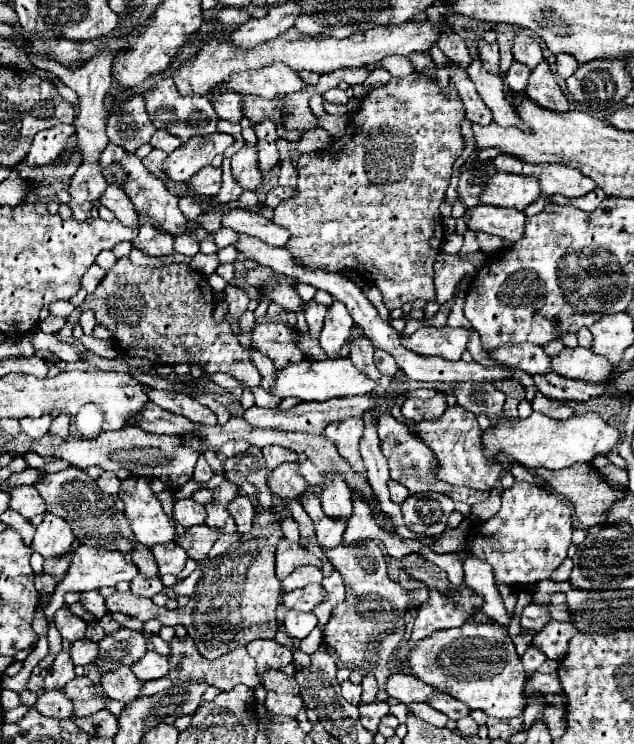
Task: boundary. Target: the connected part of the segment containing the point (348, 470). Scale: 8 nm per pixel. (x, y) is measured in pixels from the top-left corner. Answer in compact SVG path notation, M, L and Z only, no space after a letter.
M255 428L255 430L249 430L249 444L255 444L255 446L259 446L259 442L267 442L267 444L279 444L279 446L285 446L285 448L291 448L291 450L295 450L297 452L297 456L299 456L299 464L301 464L301 476L305 476L305 480L311 484L311 486L321 486L323 482L325 482L325 474L341 474L343 476L343 480L347 482L347 486L349 486L349 490L355 494L361 494L363 496L363 500L369 504L369 508L371 508L371 512L373 512L373 516L375 518L381 518L383 522L385 522L385 526L391 530L391 534L397 534L395 532L395 528L393 528L393 520L389 520L389 516L385 516L383 512L381 512L381 506L377 504L377 498L373 496L373 488L369 486L369 482L359 474L359 472L355 472L341 456L339 456L339 452L337 452L337 448L335 448L335 444L329 440L329 438L325 438L323 434L321 436L311 436L311 434L301 434L301 432L281 432L281 430L259 430L259 428Z

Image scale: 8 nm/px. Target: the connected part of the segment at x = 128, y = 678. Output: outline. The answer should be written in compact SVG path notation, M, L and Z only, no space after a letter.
M121 666L113 672L103 672L101 686L109 698L131 702L139 694L139 688L143 686L143 682L137 680L137 676L131 672L129 666Z

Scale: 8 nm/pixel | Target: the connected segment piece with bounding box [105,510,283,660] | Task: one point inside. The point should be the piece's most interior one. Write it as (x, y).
(234, 602)

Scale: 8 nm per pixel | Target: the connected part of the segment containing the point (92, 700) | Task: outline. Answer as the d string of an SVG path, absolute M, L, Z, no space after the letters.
M77 676L69 684L65 684L65 694L73 700L73 716L91 716L97 710L103 710L107 702L111 702L105 694L95 692L95 684L87 676Z

